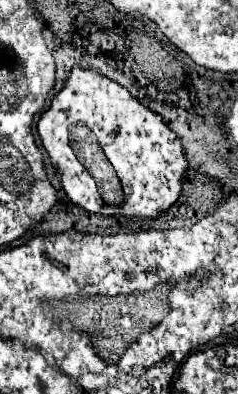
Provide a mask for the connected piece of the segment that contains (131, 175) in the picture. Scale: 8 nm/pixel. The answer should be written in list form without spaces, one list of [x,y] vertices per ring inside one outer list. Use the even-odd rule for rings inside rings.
[[[73,66],[69,70],[69,76],[67,80],[63,82],[63,88],[53,96],[51,100],[51,106],[49,110],[45,110],[41,114],[41,120],[37,124],[39,128],[39,136],[41,136],[41,142],[55,166],[55,172],[63,184],[63,190],[67,192],[67,196],[71,198],[73,204],[85,208],[87,212],[93,212],[93,214],[99,214],[99,212],[115,212],[115,214],[123,214],[127,218],[157,218],[159,214],[167,212],[179,198],[181,194],[181,184],[183,184],[183,176],[189,168],[189,162],[187,162],[187,156],[185,156],[185,150],[183,150],[183,144],[181,140],[177,138],[175,132],[169,130],[169,126],[163,122],[163,118],[149,110],[147,106],[143,106],[139,100],[135,100],[121,84],[109,80],[107,76],[99,74],[97,70],[91,70],[91,68],[81,68],[81,66]],[[75,122],[83,122],[91,128],[91,132],[95,132],[97,140],[99,140],[99,146],[103,148],[107,160],[113,164],[121,184],[123,184],[123,192],[125,192],[125,200],[121,206],[117,208],[109,208],[97,186],[95,186],[95,180],[89,176],[89,172],[81,166],[81,162],[77,160],[75,152],[71,150],[69,146],[69,126],[75,124]]]

